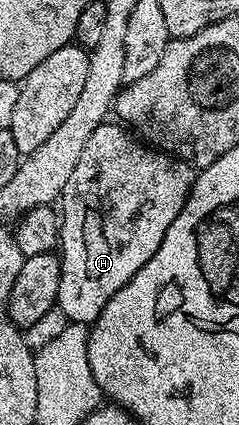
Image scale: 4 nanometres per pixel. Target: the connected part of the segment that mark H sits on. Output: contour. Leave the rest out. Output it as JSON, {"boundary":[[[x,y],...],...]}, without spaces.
{"boundary":[[[106,123],[95,127],[59,198],[61,278],[56,308],[63,311],[70,323],[92,326],[103,307],[111,303],[111,295],[122,289],[137,274],[139,267],[159,251],[163,235],[167,235],[167,227],[171,227],[179,211],[183,211],[197,175],[198,170],[189,162],[150,147],[124,124]]]}

